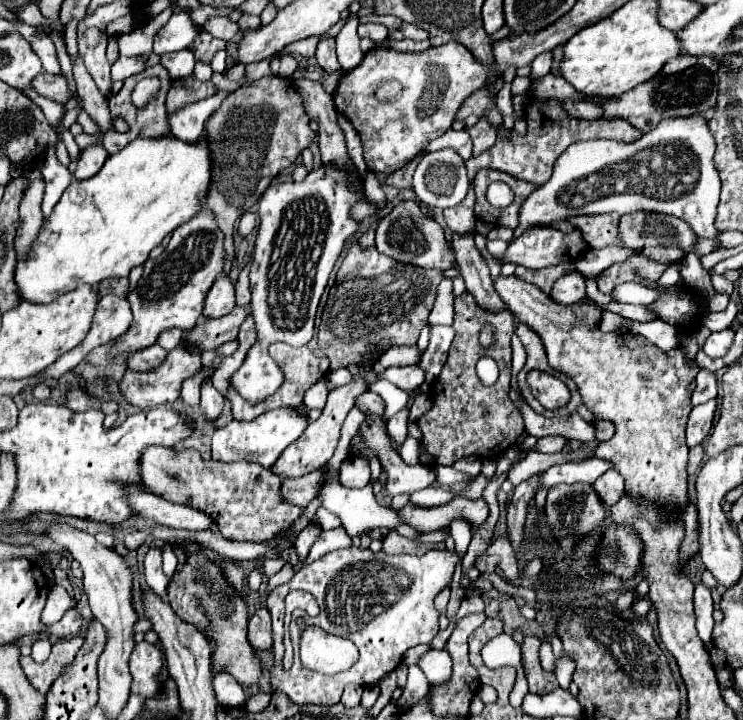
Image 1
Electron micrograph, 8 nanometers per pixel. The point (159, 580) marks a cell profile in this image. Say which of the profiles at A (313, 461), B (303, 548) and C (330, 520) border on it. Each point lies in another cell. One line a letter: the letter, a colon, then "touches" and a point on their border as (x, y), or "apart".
A: apart
B: apart
C: apart

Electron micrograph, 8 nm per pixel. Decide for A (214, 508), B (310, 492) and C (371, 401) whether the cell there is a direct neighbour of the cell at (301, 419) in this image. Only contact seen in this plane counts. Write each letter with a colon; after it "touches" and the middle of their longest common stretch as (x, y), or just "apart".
A: touches (243, 459)
B: apart
C: apart

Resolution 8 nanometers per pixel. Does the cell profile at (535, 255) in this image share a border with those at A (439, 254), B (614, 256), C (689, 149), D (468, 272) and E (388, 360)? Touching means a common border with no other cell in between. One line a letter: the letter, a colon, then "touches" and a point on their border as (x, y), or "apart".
A: apart
B: touches (581, 255)
C: touches (533, 226)
D: apart
E: apart

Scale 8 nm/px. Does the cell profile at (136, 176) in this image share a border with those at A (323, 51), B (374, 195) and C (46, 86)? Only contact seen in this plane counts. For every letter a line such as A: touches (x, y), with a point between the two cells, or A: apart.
A: apart
B: apart
C: apart

